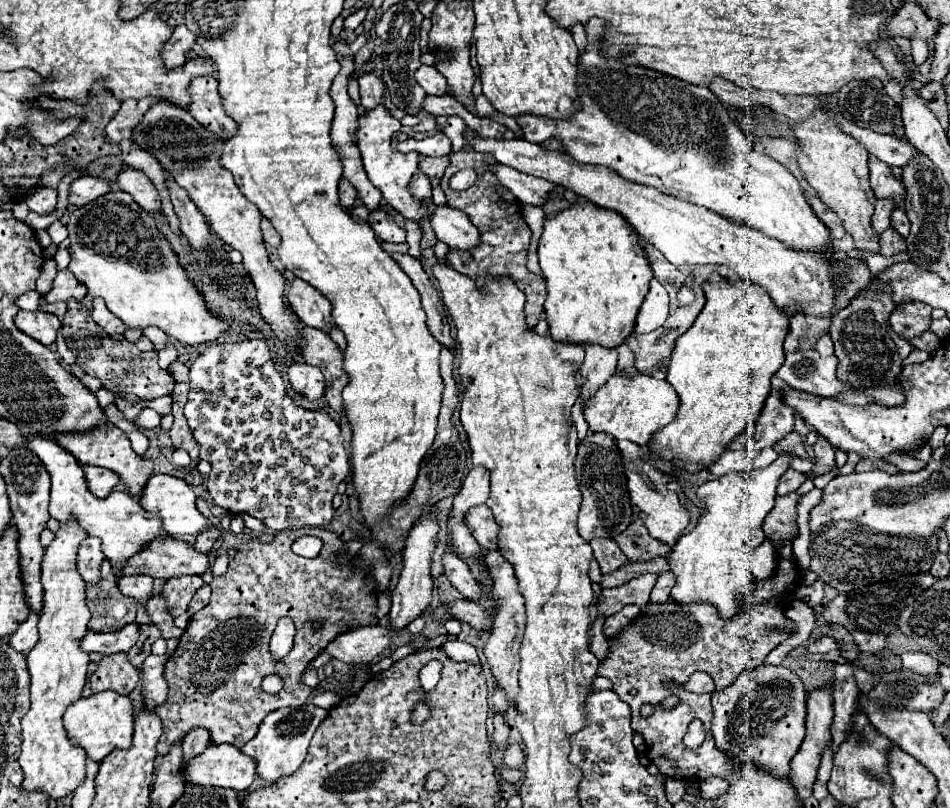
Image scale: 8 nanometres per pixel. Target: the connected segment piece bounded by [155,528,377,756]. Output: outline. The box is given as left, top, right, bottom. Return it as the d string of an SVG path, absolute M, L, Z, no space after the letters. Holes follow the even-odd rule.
M297 528L297 530L283 530L273 536L273 542L263 544L261 540L253 538L249 542L243 542L233 560L229 562L229 570L211 580L211 602L199 610L189 626L185 628L177 650L165 664L165 678L169 682L169 698L165 704L157 706L155 712L163 720L163 736L157 744L157 754L165 756L169 752L169 744L183 740L185 734L195 728L203 726L211 732L211 740L215 744L231 744L241 748L247 744L253 734L257 734L257 726L261 720L283 706L303 706L311 694L311 688L301 684L301 672L309 666L309 662L323 652L325 644L329 644L335 636L345 632L345 628L357 628L357 626L369 626L377 624L373 612L377 606L375 598L375 584L369 572L357 570L353 562L339 562L337 564L337 552L343 550L343 542L329 530L323 528ZM313 534L323 540L323 550L317 558L303 558L297 556L291 546L297 538ZM289 616L295 622L297 638L293 650L285 656L285 660L275 662L269 654L269 638L273 634L273 628L279 618ZM267 674L279 674L283 678L283 690L279 694L267 694L261 690L261 680Z

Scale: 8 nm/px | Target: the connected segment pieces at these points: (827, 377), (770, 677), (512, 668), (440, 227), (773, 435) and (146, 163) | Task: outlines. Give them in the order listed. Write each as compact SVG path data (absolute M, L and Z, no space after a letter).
M795 350L785 354L785 362L777 376L795 390L823 398L837 398L845 384L835 378L837 358L821 356L817 350Z
M759 666L741 672L731 686L711 694L711 734L717 748L741 764L757 764L777 776L787 776L791 758L805 738L805 696L801 678L785 666Z
M491 550L485 554L485 564L487 564L487 572L493 578L493 596L497 600L497 608L493 614L493 628L491 628L491 636L485 644L485 658L491 666L491 672L497 680L497 684L501 688L505 688L507 698L515 702L517 692L519 692L519 684L517 684L517 672L519 672L519 664L517 664L517 648L521 646L521 632L525 628L525 610L523 610L523 596L519 594L519 582L515 578L515 570L513 566L503 558L503 554L499 550Z
M449 204L433 206L429 222L437 234L437 240L443 240L449 248L471 250L479 242L479 230L473 226L473 222L461 210Z
M773 388L755 424L755 434L751 434L753 442L747 446L747 458L751 460L759 450L773 446L777 440L787 436L793 430L793 422L795 410L783 402L783 392Z
M123 140L119 146L121 146L121 156L123 156L125 164L139 170L139 172L143 172L145 176L149 176L149 180L155 184L155 188L161 196L161 202L163 202L163 214L167 216L171 230L179 238L185 238L179 230L179 218L173 210L171 198L169 198L169 188L167 188L167 182L165 182L165 170L161 168L161 164L157 164L157 160L153 160L153 156L149 156L145 150L137 148L137 144L133 144L131 140Z

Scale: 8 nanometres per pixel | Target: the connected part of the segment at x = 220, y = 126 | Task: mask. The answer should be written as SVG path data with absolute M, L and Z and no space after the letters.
M205 74L205 76L193 78L189 84L189 96L191 96L191 102L187 110L197 122L201 122L211 132L221 134L221 138L233 136L233 132L237 130L237 124L233 124L233 120L229 120L229 116L225 116L221 108L215 76Z

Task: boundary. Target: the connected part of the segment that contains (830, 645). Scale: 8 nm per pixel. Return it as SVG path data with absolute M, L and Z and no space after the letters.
M823 636L823 638L815 640L815 642L809 646L809 650L811 650L811 652L821 652L821 654L833 652L835 648L839 648L839 644L837 644L837 640L835 640L833 636Z

